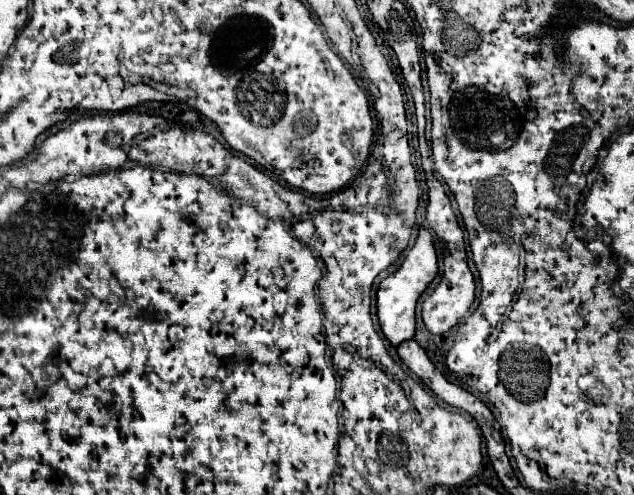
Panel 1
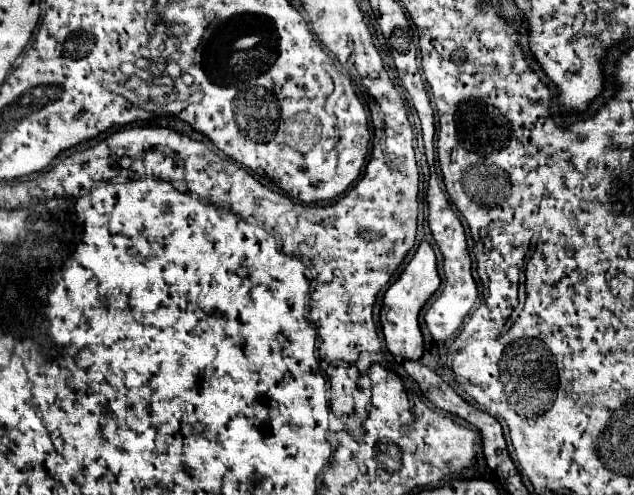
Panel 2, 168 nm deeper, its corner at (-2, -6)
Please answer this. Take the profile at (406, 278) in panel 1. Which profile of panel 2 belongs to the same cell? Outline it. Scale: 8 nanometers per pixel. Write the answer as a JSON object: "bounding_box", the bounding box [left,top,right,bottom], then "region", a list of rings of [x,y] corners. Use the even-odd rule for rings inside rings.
{"bounding_box":[381,242,441,362],"region":[[[421,242],[405,270],[401,272],[399,280],[393,282],[385,296],[383,296],[383,306],[381,306],[381,328],[385,334],[385,342],[389,352],[395,356],[397,362],[403,360],[419,360],[423,354],[423,336],[419,330],[419,310],[425,306],[425,302],[435,294],[439,288],[441,280],[437,274],[437,262],[435,262],[435,252],[429,242]]]}

